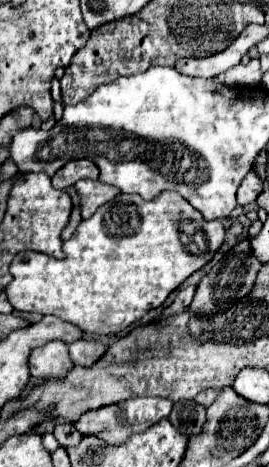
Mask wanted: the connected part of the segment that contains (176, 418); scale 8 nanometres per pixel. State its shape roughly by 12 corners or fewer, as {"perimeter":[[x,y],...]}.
{"perimeter":[[194,400],[176,402],[170,422],[186,438],[202,430],[206,410]]}

